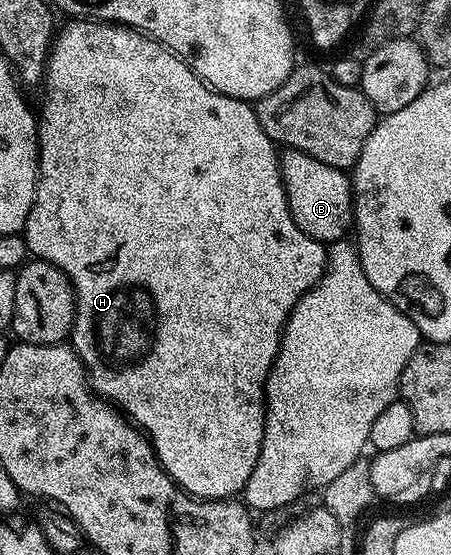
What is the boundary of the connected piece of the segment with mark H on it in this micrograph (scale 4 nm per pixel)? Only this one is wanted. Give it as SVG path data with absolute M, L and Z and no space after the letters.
M73 18L68 21L65 29L56 33L53 47L49 49L49 61L45 64L45 101L39 108L37 122L37 193L31 206L31 214L27 214L24 238L25 247L36 259L45 260L48 264L54 264L65 277L73 283L73 297L77 299L77 313L73 319L73 331L71 333L71 347L81 359L81 365L85 367L87 383L103 400L108 400L114 408L120 410L128 418L130 423L136 424L146 436L149 437L149 445L153 447L153 453L161 464L161 469L169 476L169 479L182 488L188 496L194 496L197 500L228 500L244 493L247 486L247 478L251 478L251 470L255 470L255 462L259 458L259 450L263 446L263 430L265 429L265 383L269 377L269 371L273 369L273 363L277 357L277 351L281 345L281 331L285 329L287 318L291 310L319 282L319 278L325 273L326 245L320 240L311 238L299 230L299 226L293 221L293 215L287 202L285 183L281 177L281 162L279 159L278 145L274 144L259 126L256 107L250 101L231 98L219 94L208 84L204 84L192 70L185 65L181 57L176 56L170 48L164 48L157 40L152 40L136 28L127 28L124 24L107 24L104 20L83 20Z

